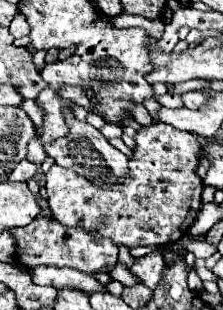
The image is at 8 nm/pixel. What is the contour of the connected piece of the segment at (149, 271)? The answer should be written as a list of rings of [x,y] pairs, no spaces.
[[[155,251],[155,253],[149,253],[149,255],[141,257],[141,259],[137,259],[135,265],[131,267],[131,273],[135,273],[149,289],[155,289],[157,283],[161,281],[163,269],[165,269],[163,255]]]

